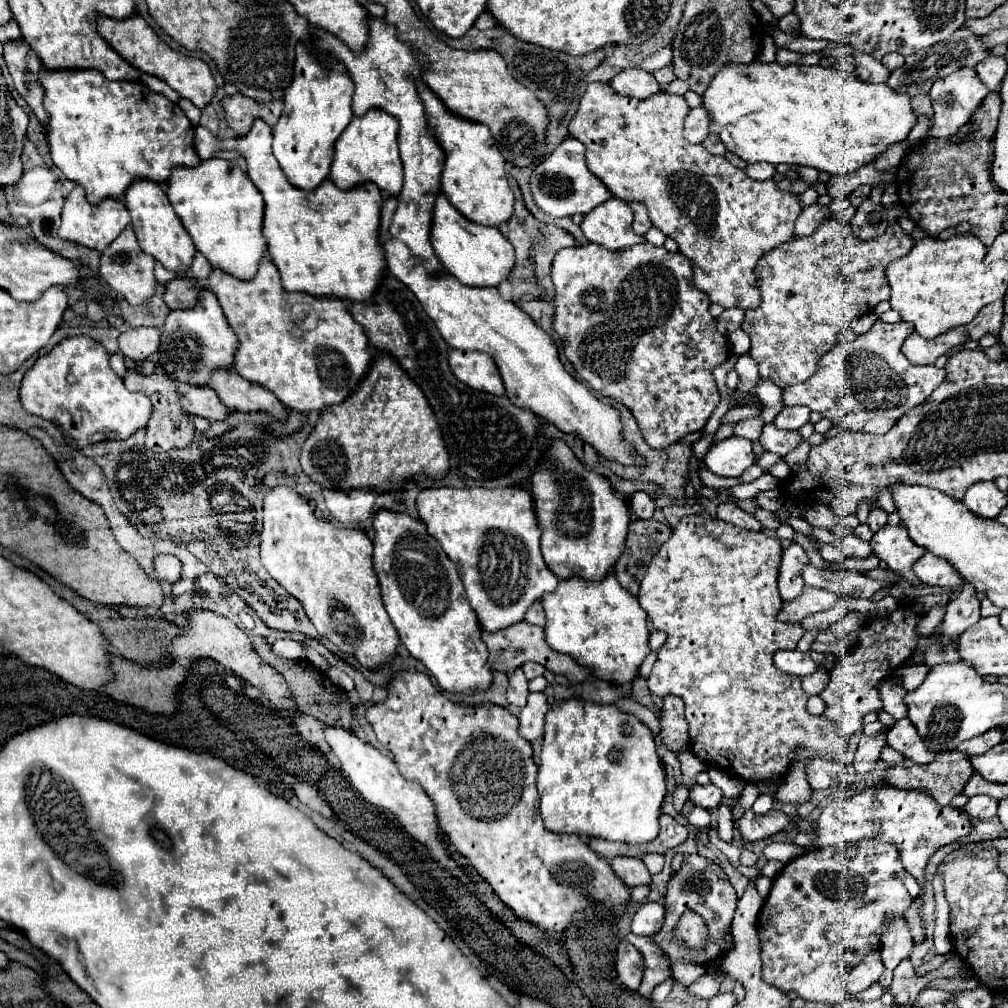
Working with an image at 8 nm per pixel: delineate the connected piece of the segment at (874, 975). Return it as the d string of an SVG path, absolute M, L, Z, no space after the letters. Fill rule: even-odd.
M871 951L850 972L848 992L856 995L868 989L874 981L878 981L882 971L884 971L884 965L880 961L880 951Z

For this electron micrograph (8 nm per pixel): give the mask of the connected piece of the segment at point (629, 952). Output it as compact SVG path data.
M622 941L618 945L618 955L616 955L616 973L618 979L632 991L640 987L642 973L644 973L644 961L640 951L630 945L628 941Z

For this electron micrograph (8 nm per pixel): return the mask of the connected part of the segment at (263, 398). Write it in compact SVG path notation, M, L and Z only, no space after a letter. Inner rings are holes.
M214 371L210 385L212 389L218 391L218 397L226 407L230 407L230 411L242 413L264 411L278 421L286 421L286 409L272 391L264 389L258 383L242 379L234 371Z

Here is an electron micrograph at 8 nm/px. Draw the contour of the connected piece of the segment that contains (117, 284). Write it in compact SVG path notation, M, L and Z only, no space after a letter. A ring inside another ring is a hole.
M126 227L126 231L120 233L120 237L102 253L100 257L100 275L130 303L130 305L140 305L144 301L150 301L154 295L154 257L146 255L136 241L134 229Z

